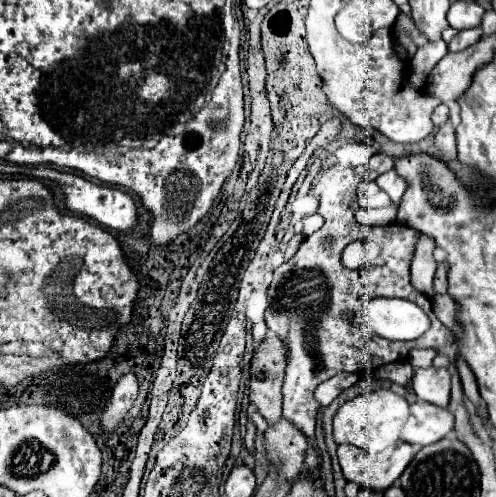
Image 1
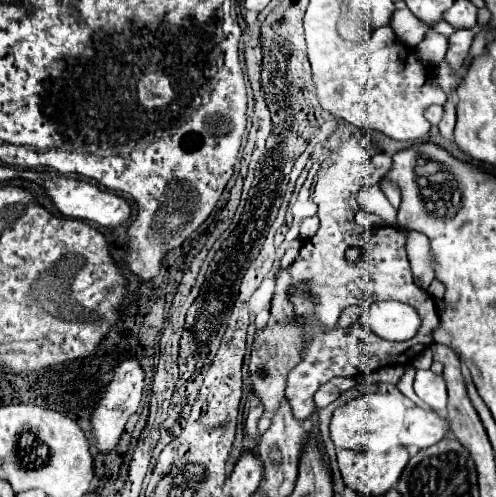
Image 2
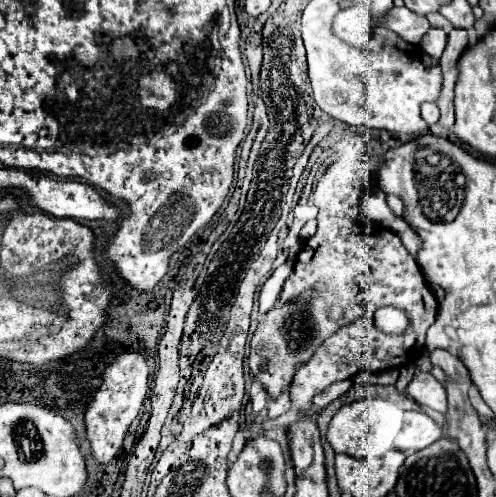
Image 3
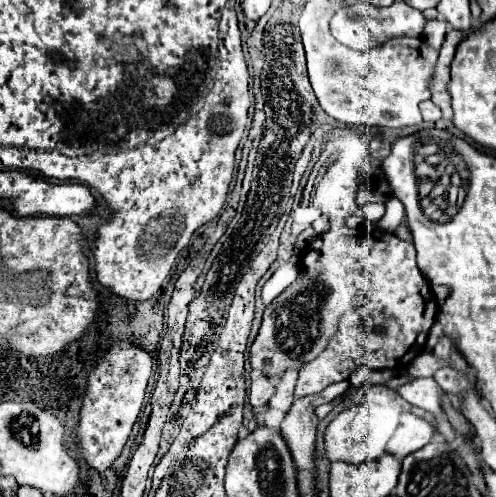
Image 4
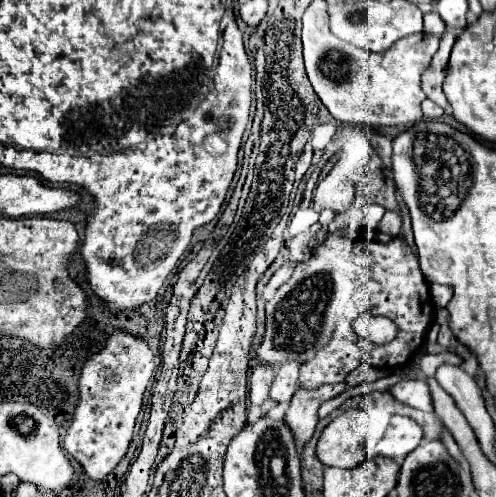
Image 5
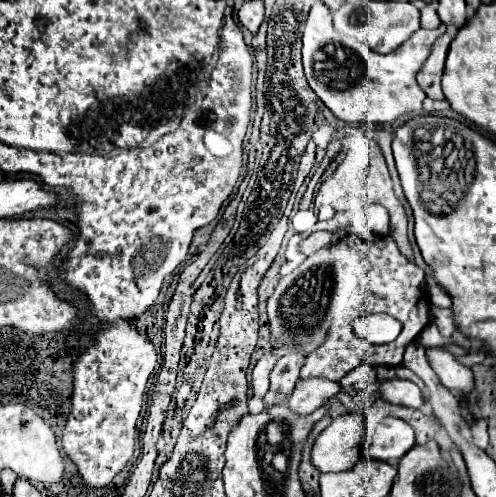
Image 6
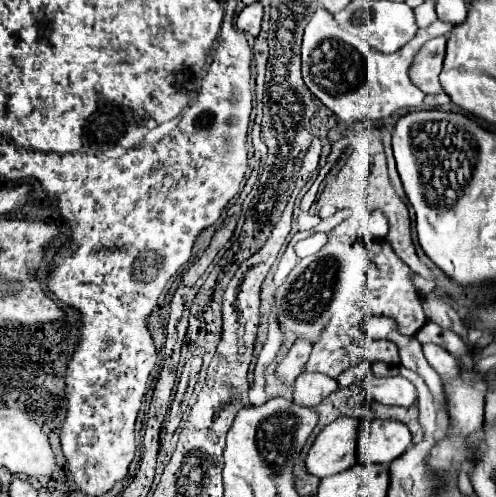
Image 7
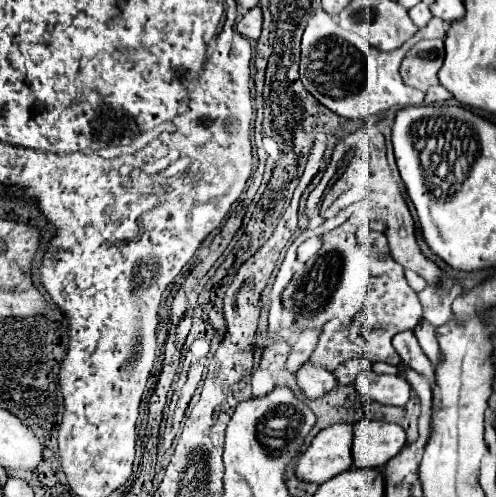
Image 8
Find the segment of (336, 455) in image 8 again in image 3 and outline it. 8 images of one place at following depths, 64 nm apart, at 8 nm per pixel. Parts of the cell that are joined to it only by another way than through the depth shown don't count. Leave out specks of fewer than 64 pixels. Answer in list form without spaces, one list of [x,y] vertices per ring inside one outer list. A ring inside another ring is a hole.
[[[362,398],[352,404],[342,406],[334,418],[330,420],[328,428],[328,442],[332,444],[336,454],[350,454],[356,458],[372,458],[382,456],[384,452],[394,448],[394,438],[402,430],[402,416],[404,410],[394,406],[382,398]]]

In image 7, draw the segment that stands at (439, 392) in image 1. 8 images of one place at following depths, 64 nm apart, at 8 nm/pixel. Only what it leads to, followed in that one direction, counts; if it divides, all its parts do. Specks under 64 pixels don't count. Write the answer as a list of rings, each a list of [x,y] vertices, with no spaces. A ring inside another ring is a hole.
[[[366,376],[364,390],[374,400],[382,404],[392,404],[392,406],[414,406],[418,400],[418,392],[414,384],[402,376],[394,376],[394,378]]]

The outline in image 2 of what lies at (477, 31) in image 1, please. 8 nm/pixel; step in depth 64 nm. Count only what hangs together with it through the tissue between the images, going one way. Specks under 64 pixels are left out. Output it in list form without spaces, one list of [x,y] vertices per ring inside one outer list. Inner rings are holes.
[[[456,30],[450,40],[448,40],[448,54],[446,54],[446,62],[452,68],[460,68],[460,64],[464,62],[464,58],[468,56],[468,48],[474,40],[474,30]]]

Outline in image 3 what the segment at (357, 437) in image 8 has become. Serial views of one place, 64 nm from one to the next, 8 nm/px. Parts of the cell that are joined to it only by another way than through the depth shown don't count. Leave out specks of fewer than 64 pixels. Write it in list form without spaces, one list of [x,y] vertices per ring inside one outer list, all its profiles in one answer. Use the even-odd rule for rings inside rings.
[[[410,410],[404,416],[404,428],[398,434],[394,446],[406,454],[414,454],[444,436],[444,428],[440,428],[428,414]]]

